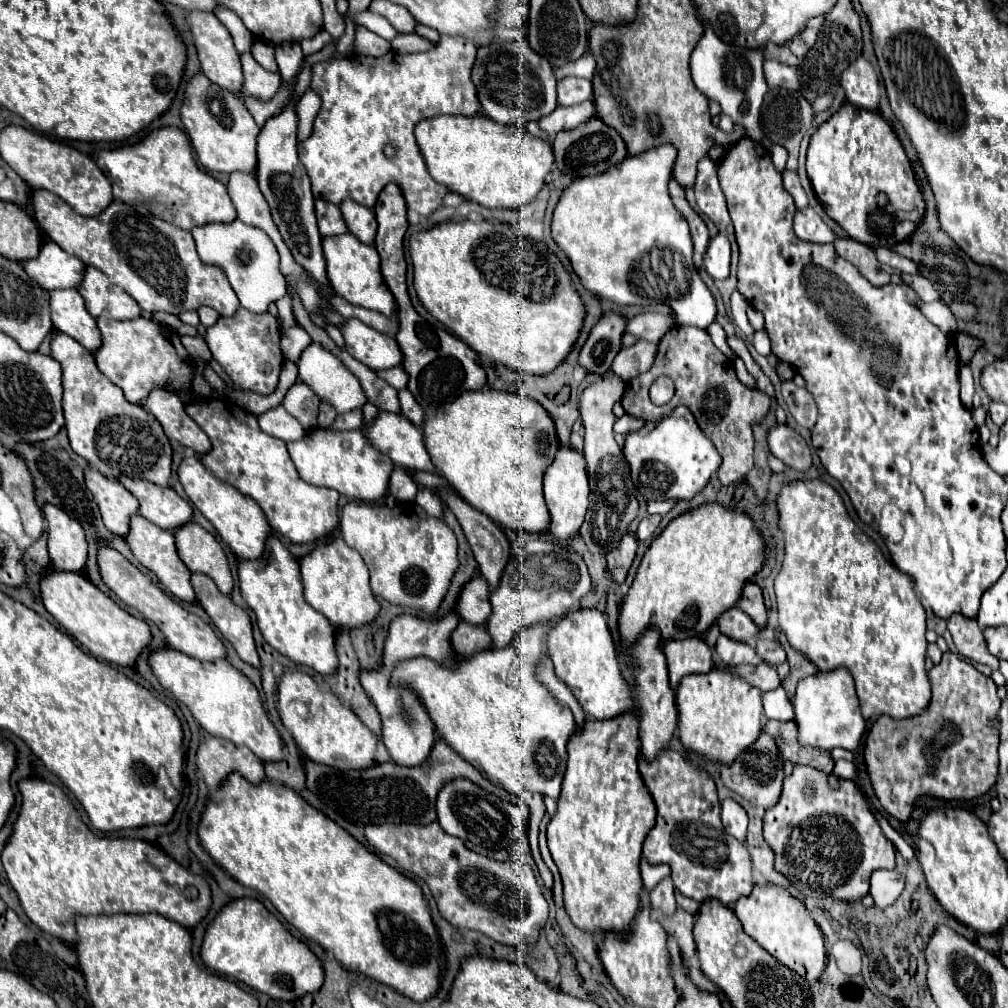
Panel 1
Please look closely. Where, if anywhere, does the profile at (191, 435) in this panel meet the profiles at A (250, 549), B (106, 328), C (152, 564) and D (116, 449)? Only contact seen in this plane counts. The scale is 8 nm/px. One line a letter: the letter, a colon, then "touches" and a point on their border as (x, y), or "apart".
A: touches (191, 449)
B: touches (161, 389)
C: apart
D: touches (159, 423)

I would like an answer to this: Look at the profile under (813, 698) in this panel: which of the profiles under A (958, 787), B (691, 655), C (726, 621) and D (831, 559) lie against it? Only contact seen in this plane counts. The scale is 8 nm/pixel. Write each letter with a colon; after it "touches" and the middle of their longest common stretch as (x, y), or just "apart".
A: touches (865, 733)
B: apart
C: apart
D: touches (854, 687)

